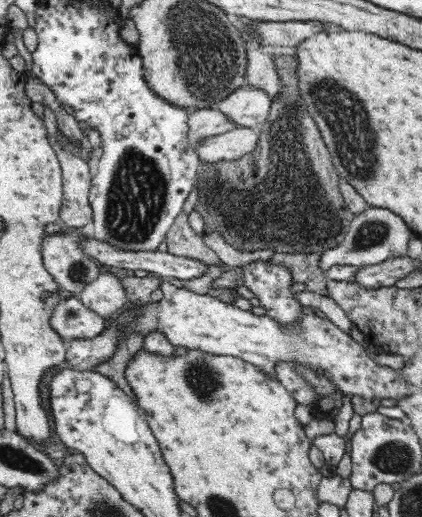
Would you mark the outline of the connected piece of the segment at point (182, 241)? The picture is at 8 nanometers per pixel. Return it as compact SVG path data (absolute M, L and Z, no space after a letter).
M199 179L189 192L182 212L175 218L174 224L166 234L167 250L175 256L203 261L208 266L223 266L217 254L203 242L203 235L196 234L189 225L188 217L196 210L199 200L198 182Z

